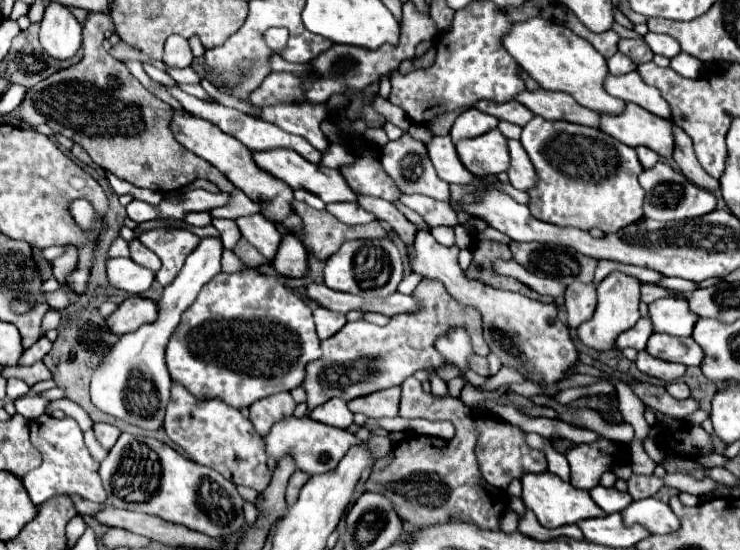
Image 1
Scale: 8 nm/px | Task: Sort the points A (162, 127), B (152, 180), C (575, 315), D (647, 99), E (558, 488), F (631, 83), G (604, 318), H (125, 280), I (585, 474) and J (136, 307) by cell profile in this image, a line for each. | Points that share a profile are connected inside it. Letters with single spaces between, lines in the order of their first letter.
A B
C
D F
E
G
H
I
J

